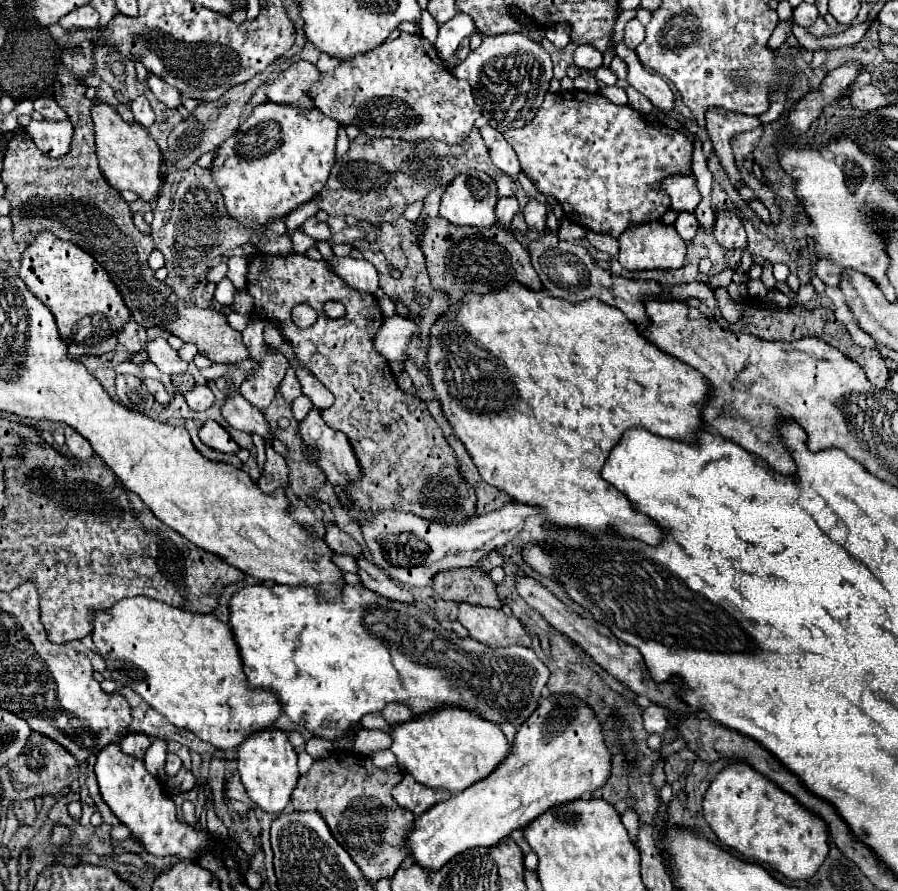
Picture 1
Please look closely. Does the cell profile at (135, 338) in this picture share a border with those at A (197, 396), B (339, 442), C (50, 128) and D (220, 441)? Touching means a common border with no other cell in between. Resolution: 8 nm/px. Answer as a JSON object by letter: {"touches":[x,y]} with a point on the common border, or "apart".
{"A":"apart","B":"apart","C":"apart","D":"apart"}

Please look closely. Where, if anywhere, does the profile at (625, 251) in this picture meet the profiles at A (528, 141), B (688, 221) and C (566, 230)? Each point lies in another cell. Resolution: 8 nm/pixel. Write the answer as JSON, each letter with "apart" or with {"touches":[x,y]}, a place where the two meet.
{"A":{"touches":[637,224]},"B":{"touches":[679,235]},"C":"apart"}

